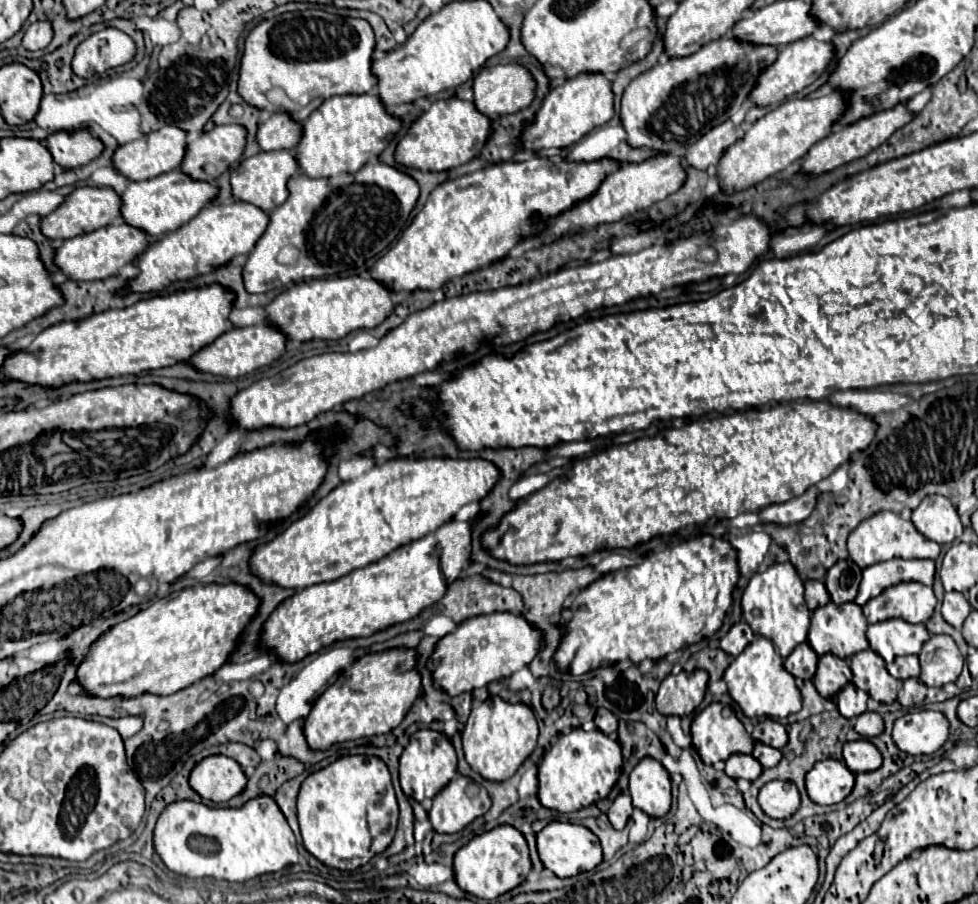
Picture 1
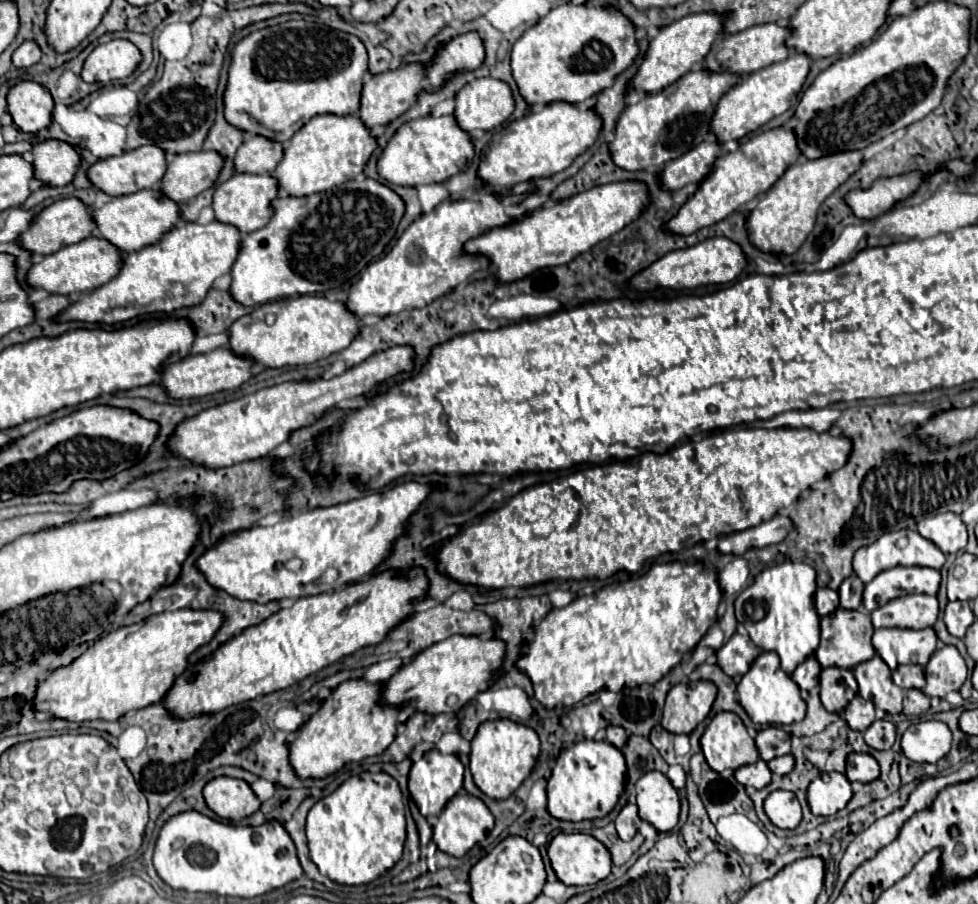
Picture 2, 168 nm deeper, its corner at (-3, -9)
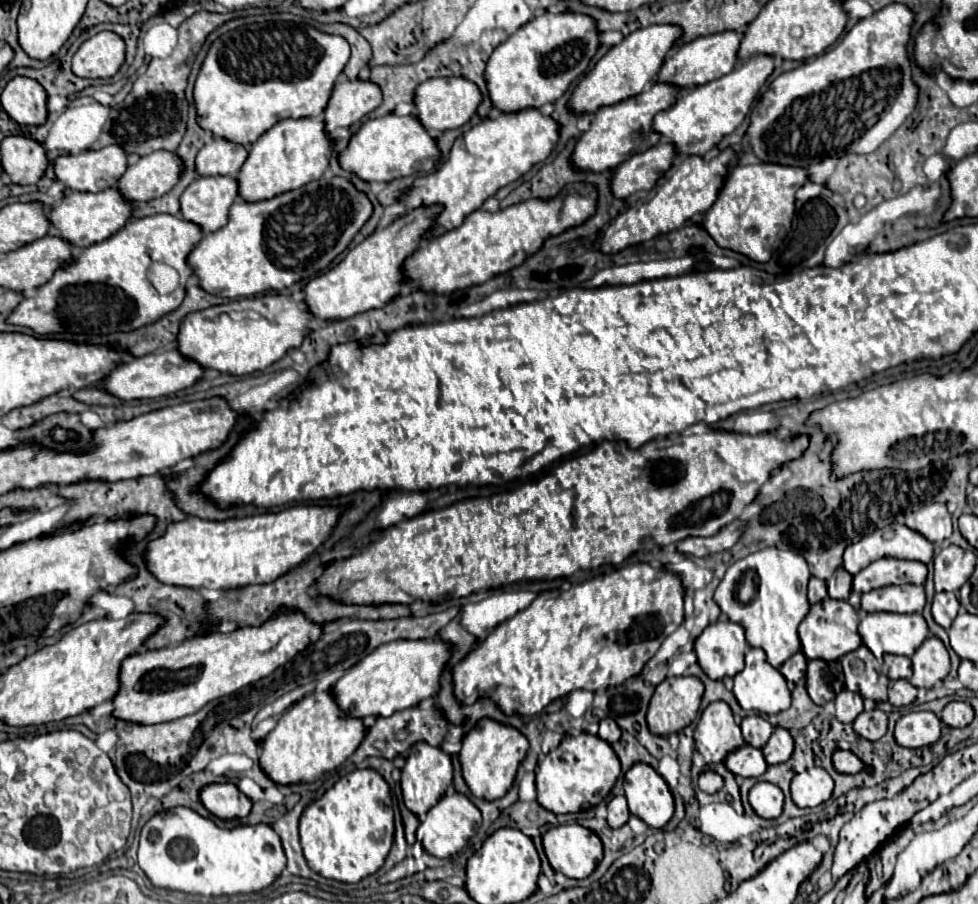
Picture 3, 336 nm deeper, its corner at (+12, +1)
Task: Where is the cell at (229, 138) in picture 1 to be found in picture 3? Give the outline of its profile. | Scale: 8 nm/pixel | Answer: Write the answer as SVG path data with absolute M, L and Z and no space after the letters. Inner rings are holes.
M157 150L153 154L133 158L127 172L119 180L119 192L133 204L140 207L147 200L167 194L183 176L185 162L169 150Z

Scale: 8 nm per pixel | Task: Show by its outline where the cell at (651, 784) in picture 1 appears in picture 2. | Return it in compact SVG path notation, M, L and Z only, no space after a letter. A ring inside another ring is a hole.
M648 772L636 782L636 804L640 818L650 822L658 832L670 832L678 824L678 792L662 772Z

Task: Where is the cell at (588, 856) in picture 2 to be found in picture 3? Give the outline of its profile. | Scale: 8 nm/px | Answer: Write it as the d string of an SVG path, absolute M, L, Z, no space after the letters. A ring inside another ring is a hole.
M565 824L543 834L543 850L555 872L567 878L587 878L603 860L603 846L595 832Z

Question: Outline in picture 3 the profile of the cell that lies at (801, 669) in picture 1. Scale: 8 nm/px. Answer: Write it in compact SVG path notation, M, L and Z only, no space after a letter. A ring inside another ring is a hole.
M797 652L793 654L781 668L779 672L789 680L789 682L797 682L805 676L805 668L807 668L807 658L803 652Z

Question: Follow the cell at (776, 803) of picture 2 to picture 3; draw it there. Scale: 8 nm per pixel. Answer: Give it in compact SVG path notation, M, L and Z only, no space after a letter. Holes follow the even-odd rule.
M757 782L749 790L749 802L761 818L777 818L783 810L783 792L771 782Z

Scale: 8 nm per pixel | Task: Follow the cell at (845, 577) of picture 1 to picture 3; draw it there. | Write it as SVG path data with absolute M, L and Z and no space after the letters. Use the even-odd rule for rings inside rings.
M837 568L833 578L827 580L828 596L837 600L847 600L852 592L852 578L847 570Z

